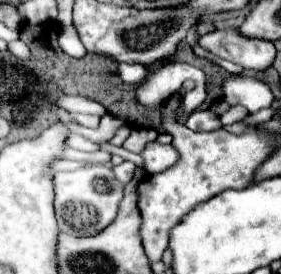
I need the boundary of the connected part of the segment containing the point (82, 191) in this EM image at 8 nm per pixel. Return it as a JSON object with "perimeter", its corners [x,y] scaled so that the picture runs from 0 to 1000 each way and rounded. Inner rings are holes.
{"perimeter":[[[317,602],[295,617],[203,631],[196,639],[196,785],[210,836],[267,865],[324,865],[367,843],[416,785],[423,741],[438,726],[438,668],[402,639],[381,602]]]}

